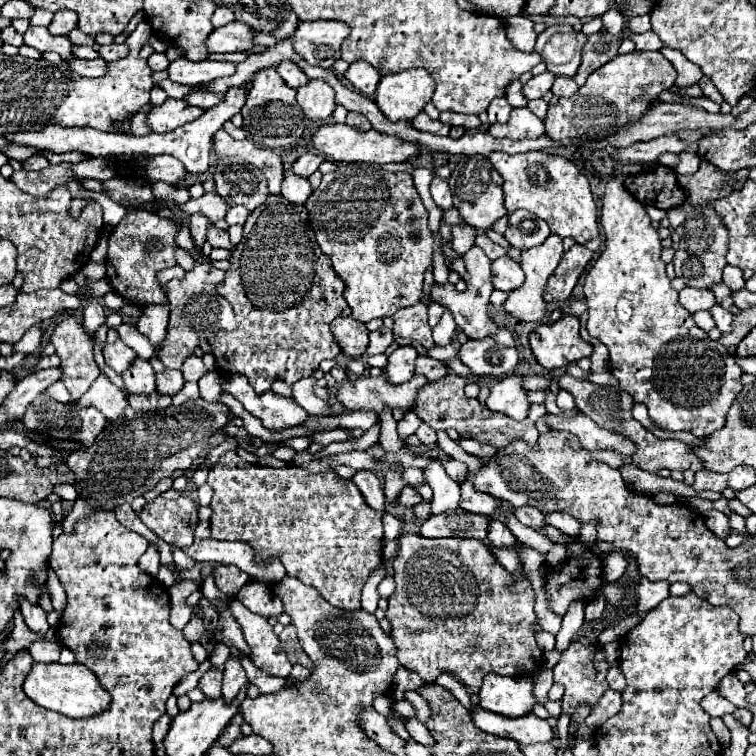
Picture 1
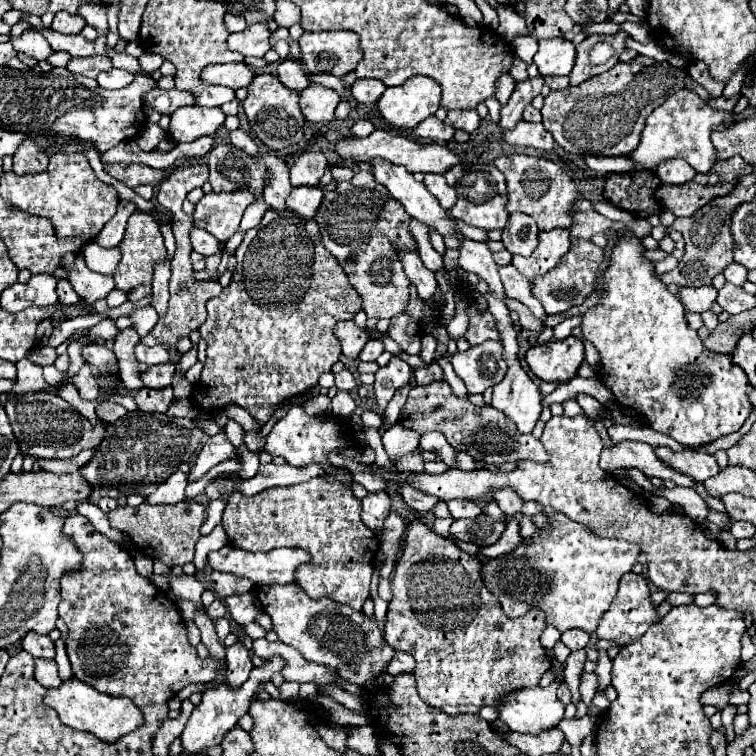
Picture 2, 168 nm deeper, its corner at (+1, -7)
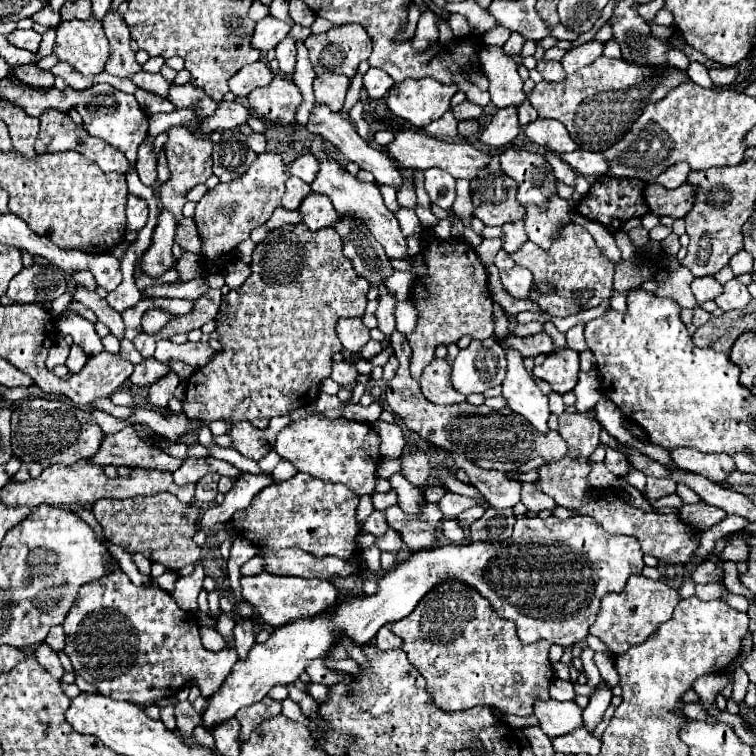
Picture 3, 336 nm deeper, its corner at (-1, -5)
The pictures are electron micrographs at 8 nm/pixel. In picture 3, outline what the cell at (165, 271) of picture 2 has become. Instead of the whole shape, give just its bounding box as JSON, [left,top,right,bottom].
[142,210,176,278]

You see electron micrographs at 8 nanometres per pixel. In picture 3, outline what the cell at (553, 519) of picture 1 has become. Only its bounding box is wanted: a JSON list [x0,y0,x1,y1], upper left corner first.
[522,484,554,512]

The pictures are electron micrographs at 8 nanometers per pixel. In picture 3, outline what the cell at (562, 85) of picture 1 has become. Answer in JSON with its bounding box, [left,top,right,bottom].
[534,48,566,82]

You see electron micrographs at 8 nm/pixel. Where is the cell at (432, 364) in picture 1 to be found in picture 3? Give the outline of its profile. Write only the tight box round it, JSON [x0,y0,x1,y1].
[420,358,466,404]

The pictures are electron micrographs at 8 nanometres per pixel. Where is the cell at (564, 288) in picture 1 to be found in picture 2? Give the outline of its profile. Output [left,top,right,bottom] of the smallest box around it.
[532,240,604,314]

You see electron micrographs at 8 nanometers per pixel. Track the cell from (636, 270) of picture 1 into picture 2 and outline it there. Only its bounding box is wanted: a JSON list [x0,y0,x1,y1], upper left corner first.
[582,232,752,448]

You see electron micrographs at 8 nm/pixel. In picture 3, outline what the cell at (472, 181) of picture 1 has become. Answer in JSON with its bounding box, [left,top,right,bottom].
[470,168,524,226]

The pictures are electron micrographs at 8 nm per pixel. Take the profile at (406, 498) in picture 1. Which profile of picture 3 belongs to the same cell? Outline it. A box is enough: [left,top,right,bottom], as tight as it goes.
[436,492,488,518]

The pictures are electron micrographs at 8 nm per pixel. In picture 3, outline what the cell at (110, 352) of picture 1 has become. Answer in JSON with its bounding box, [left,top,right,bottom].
[56,314,104,356]

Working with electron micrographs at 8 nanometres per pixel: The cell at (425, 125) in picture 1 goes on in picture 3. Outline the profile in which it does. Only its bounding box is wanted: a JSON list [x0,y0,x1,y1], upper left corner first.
[424,110,458,138]

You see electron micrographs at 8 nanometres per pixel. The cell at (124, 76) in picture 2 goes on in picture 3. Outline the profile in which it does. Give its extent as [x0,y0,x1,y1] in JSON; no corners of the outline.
[130,70,172,98]

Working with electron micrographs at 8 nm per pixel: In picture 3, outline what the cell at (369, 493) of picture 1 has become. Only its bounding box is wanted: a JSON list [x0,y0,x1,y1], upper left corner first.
[362,510,388,536]

